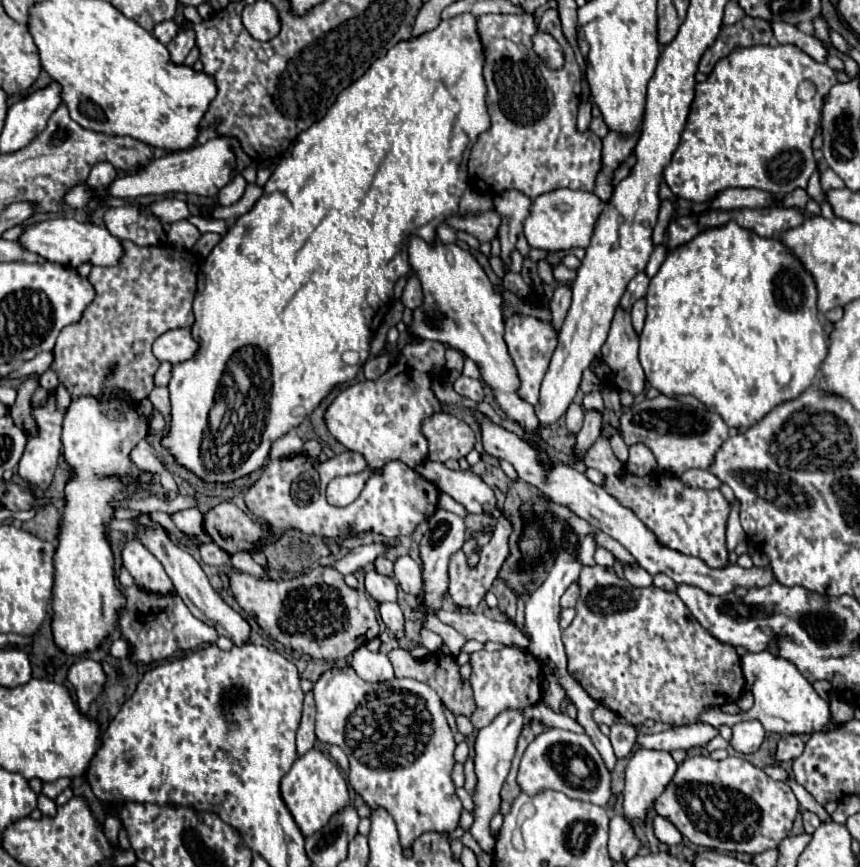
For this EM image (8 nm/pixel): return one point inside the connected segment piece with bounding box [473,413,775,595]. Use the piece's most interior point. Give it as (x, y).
(564, 485)

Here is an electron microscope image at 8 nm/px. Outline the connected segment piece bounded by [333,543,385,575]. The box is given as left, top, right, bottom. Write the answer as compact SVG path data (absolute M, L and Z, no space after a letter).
M371 543L371 545L361 545L361 547L355 547L351 549L345 557L337 559L333 563L333 567L341 573L341 575L349 575L349 573L355 573L359 569L363 569L365 565L373 563L375 557L383 555L385 553L385 547L379 545L379 543Z

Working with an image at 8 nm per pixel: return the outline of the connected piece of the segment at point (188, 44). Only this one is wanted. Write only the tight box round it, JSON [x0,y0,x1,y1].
[167,29,195,65]

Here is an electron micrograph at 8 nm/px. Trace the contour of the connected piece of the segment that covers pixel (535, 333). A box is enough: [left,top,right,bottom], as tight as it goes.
[505,315,557,405]

